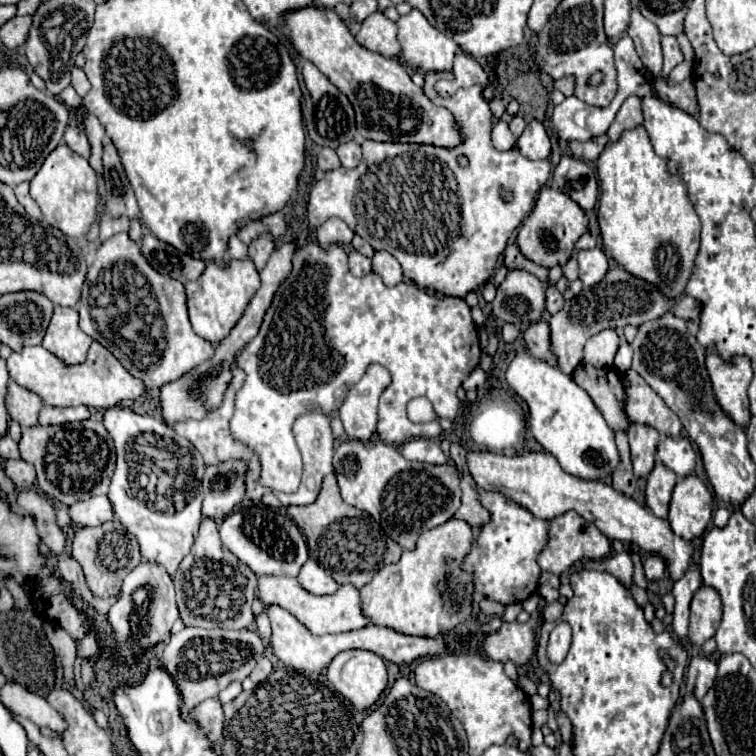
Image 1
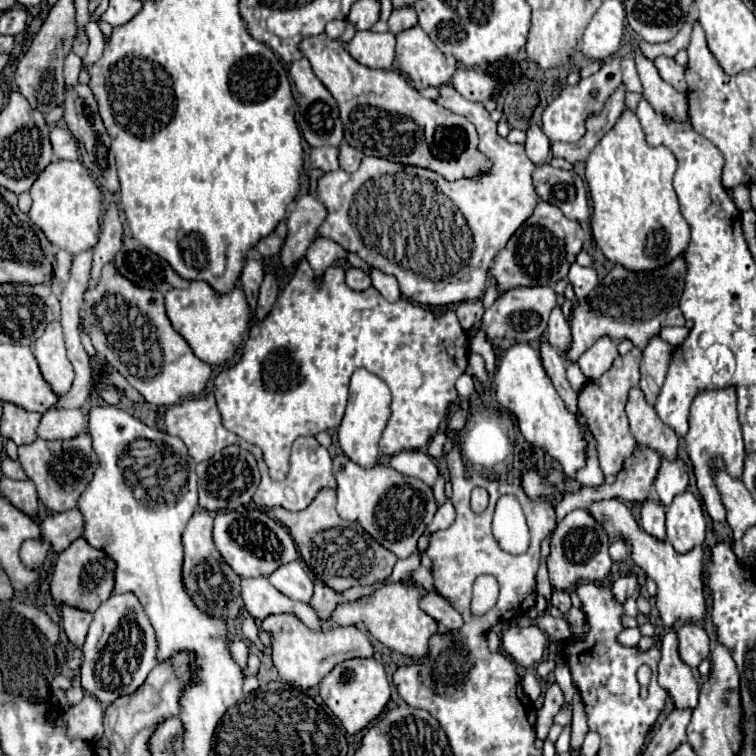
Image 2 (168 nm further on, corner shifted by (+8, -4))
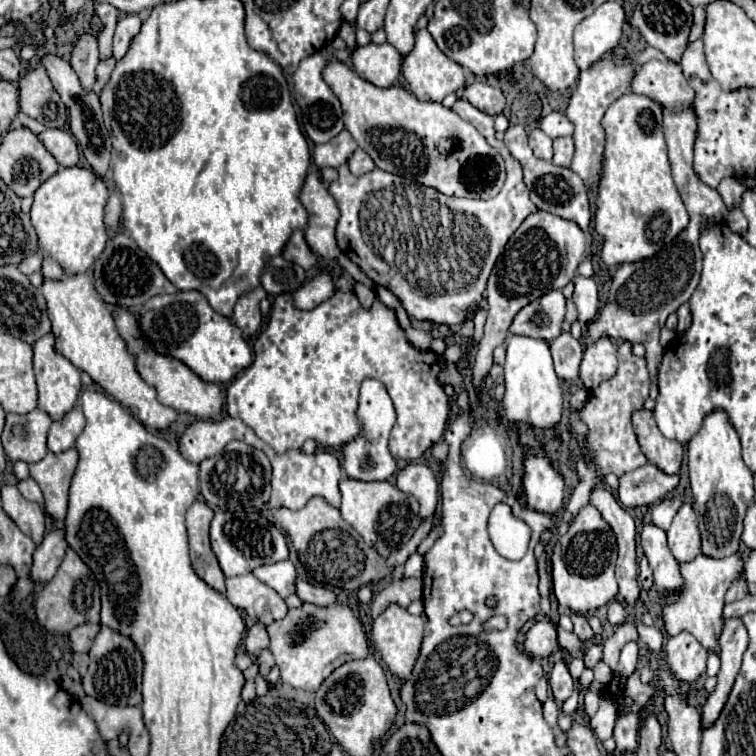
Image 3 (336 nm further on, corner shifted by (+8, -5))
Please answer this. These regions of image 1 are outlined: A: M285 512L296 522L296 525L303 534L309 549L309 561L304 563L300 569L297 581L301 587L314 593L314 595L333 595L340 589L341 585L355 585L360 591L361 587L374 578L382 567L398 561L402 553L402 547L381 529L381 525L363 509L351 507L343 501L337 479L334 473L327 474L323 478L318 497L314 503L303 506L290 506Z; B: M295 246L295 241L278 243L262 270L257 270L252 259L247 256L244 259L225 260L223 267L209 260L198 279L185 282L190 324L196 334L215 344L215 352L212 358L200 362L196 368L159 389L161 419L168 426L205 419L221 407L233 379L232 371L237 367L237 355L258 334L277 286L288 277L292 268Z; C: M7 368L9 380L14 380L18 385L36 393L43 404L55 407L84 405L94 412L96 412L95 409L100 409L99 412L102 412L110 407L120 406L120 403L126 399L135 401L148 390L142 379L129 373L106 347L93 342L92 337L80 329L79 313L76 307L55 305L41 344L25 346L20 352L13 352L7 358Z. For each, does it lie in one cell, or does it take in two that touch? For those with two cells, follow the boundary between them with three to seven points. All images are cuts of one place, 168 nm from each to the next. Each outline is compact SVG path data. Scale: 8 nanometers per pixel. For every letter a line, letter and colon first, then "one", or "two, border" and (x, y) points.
A: two, border (309, 558), (314, 559), (341, 584)
B: two, border (259, 270), (260, 284), (249, 299), (243, 313), (227, 334), (215, 344)
C: two, border (93, 342), (89, 346), (84, 360), (75, 364), (67, 364), (41, 345)

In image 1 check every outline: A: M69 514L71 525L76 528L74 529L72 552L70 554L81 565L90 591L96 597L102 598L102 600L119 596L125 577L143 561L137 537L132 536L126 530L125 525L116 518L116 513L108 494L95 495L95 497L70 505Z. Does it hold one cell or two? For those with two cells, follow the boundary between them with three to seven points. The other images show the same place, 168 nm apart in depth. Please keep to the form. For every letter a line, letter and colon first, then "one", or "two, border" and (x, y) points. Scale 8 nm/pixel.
A: two, border (115, 518), (92, 526), (84, 525), (76, 528)

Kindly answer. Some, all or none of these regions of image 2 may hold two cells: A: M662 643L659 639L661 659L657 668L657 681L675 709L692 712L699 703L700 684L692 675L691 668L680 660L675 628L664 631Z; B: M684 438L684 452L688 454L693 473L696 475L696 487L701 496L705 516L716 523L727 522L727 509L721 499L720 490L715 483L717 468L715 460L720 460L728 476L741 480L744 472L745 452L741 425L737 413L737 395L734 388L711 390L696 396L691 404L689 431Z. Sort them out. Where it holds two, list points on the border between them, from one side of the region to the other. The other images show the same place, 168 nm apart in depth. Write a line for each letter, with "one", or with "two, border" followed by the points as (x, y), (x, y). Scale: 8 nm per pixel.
A: one
B: one

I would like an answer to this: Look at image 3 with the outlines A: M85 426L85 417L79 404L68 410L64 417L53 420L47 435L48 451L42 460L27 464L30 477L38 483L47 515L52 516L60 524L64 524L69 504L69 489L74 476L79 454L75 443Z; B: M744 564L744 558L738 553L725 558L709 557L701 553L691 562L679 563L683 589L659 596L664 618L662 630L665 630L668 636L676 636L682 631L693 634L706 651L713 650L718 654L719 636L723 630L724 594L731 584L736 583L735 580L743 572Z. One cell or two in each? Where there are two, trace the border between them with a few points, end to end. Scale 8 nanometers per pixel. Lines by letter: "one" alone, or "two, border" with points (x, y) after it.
A: two, border (74, 447), (72, 446), (57, 454), (49, 451)
B: one

